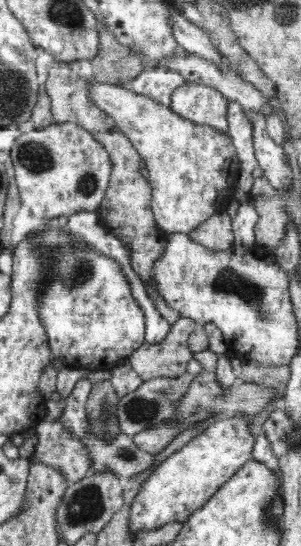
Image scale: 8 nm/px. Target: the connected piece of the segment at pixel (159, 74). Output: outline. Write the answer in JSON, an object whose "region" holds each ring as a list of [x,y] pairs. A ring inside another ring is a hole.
{"region":[[[163,67],[143,68],[129,83],[129,88],[145,97],[149,97],[171,107],[171,95],[175,88],[185,85],[184,77]]]}

